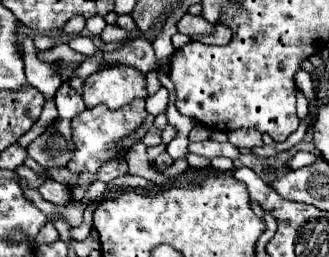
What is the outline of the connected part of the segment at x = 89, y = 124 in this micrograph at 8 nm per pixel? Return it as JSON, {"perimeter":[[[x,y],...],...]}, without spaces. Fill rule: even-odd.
{"perimeter":[[[143,98],[133,100],[131,104],[123,106],[121,110],[109,110],[107,106],[99,104],[99,106],[91,108],[91,110],[85,110],[79,116],[73,118],[71,126],[73,126],[73,138],[75,138],[75,156],[67,164],[67,168],[71,172],[81,174],[79,186],[91,182],[93,174],[97,172],[97,168],[101,164],[105,164],[107,160],[111,160],[107,156],[107,144],[113,142],[113,140],[119,140],[119,138],[123,138],[127,134],[131,134],[133,130],[137,130],[145,118],[147,118],[147,110],[145,110],[145,100]]]}

